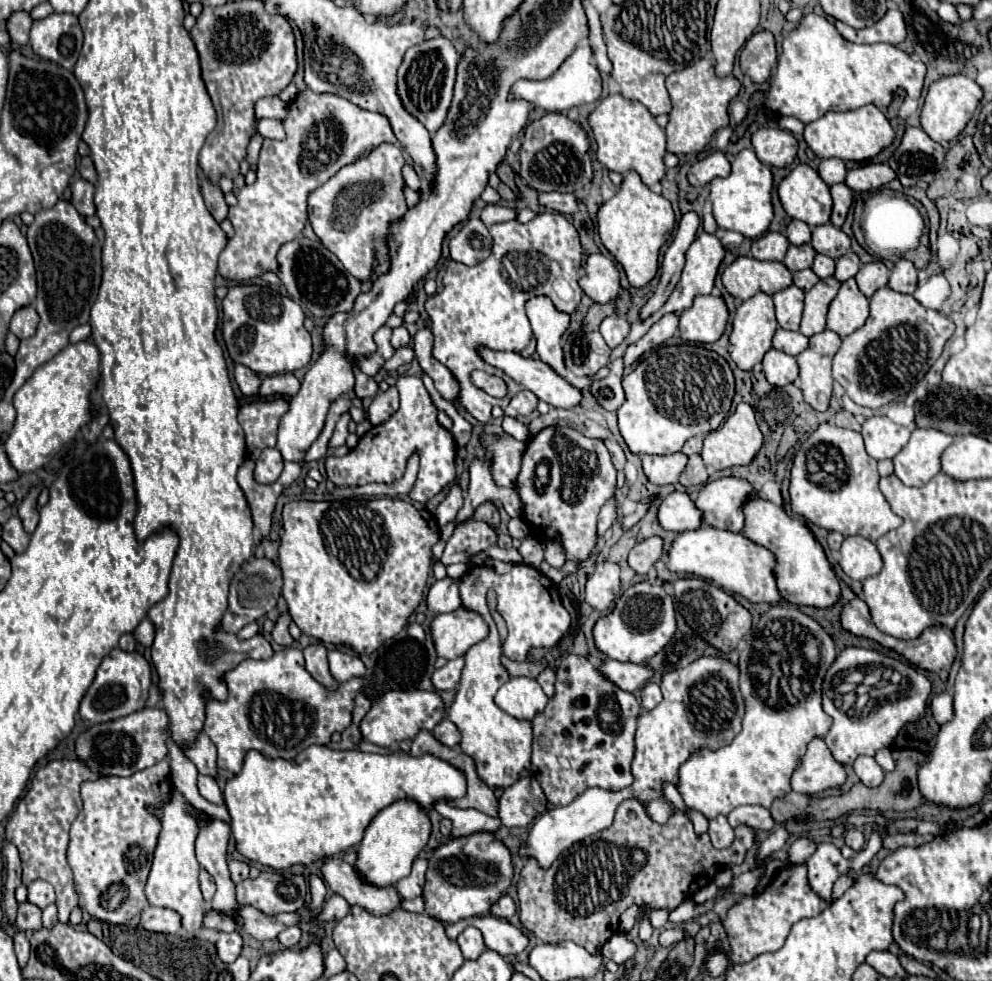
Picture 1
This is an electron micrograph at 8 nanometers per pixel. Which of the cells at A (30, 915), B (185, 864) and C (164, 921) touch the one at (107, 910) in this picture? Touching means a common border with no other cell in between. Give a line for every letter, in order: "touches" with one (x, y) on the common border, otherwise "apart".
A: apart
B: touches (156, 839)
C: touches (140, 911)

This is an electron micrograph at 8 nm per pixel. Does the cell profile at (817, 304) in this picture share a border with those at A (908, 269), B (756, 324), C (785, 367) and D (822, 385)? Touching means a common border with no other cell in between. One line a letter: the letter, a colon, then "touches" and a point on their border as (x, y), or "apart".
A: apart
B: apart
C: apart
D: touches (817, 332)

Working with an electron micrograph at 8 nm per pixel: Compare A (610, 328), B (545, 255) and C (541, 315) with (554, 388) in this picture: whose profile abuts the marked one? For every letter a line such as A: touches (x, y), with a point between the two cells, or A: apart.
A: apart
B: touches (496, 367)
C: touches (551, 368)

